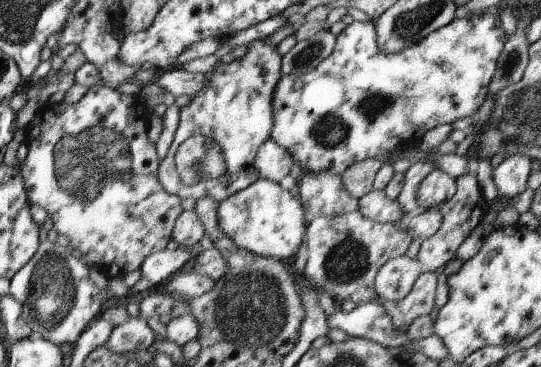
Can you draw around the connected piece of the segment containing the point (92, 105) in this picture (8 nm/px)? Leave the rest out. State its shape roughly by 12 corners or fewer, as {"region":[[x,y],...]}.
{"region":[[140,94],[38,107],[20,174],[116,279],[183,211]]}

